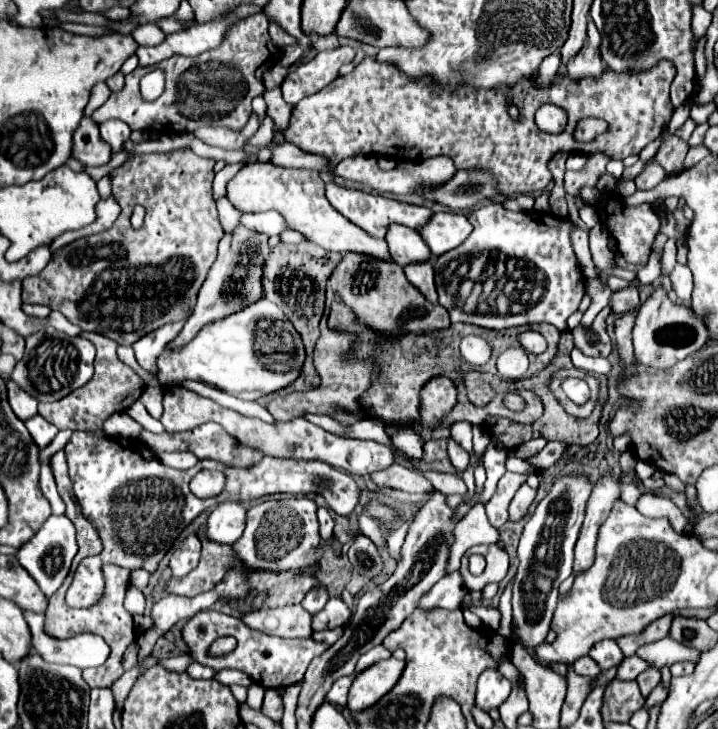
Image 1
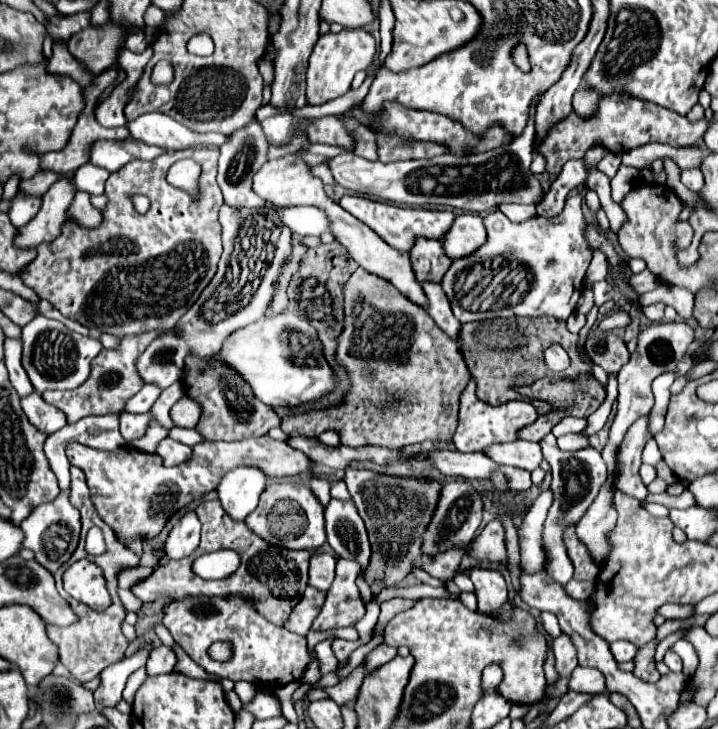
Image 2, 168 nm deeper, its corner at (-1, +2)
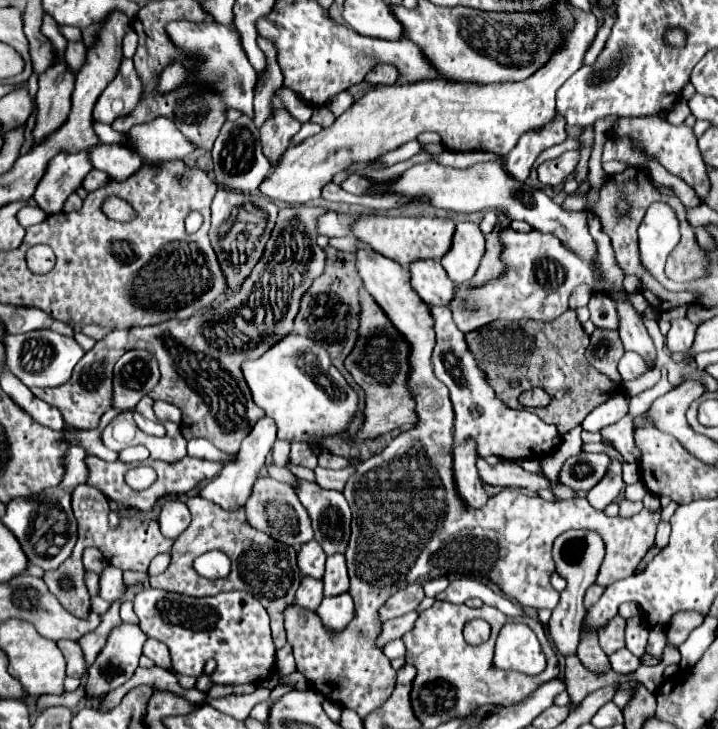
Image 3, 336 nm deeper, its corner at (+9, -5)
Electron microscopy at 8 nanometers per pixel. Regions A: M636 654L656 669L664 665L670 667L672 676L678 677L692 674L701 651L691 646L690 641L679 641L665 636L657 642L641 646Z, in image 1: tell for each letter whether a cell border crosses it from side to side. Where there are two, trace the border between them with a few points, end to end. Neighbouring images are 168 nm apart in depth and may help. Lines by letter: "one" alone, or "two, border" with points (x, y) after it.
A: two, border (694, 665), (689, 660), (681, 660), (675, 661), (668, 666)

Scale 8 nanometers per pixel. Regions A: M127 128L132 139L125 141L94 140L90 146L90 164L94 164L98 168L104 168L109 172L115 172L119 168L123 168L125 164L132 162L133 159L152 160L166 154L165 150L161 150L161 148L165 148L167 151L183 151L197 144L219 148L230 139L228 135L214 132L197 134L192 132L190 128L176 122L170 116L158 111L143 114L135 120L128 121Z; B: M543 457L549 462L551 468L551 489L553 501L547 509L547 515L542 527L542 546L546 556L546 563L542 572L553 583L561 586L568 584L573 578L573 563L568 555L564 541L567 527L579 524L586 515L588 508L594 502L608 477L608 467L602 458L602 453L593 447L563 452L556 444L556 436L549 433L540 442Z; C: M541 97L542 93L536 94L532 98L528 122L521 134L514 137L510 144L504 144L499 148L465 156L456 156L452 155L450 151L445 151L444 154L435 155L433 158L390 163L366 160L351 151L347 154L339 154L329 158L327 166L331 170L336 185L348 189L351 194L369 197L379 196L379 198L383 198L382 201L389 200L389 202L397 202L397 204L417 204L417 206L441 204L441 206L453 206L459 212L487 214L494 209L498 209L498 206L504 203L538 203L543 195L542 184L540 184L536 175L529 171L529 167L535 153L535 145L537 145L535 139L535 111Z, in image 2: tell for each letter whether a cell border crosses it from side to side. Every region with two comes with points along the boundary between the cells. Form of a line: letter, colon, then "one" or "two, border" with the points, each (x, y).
A: two, border (132, 139), (147, 143), (161, 147)
B: one
C: one

